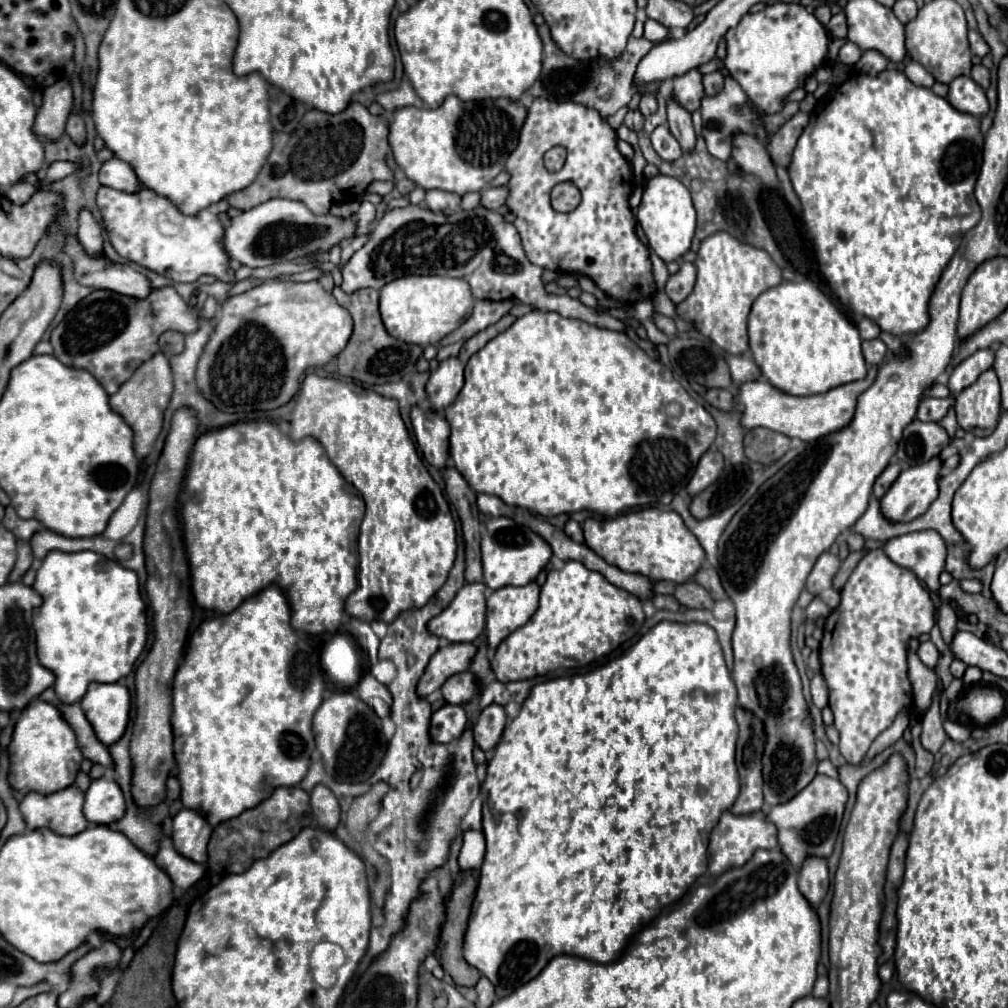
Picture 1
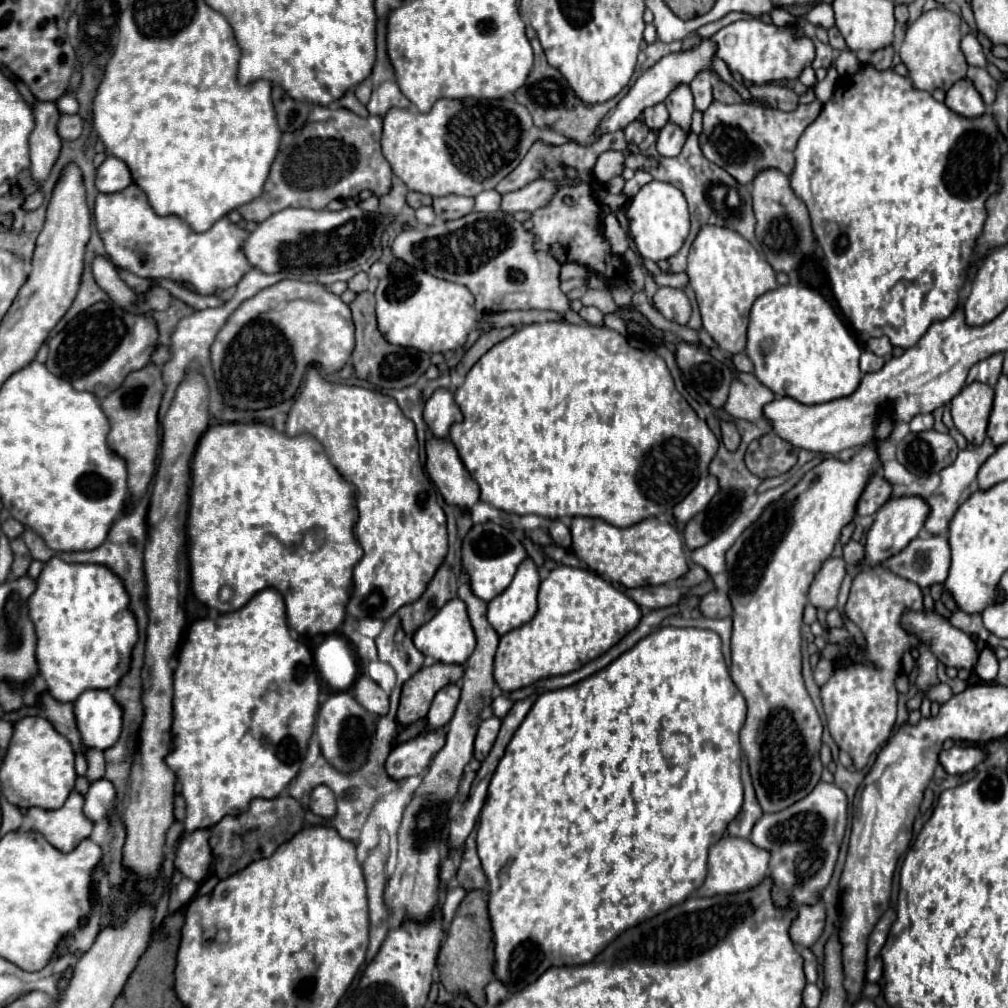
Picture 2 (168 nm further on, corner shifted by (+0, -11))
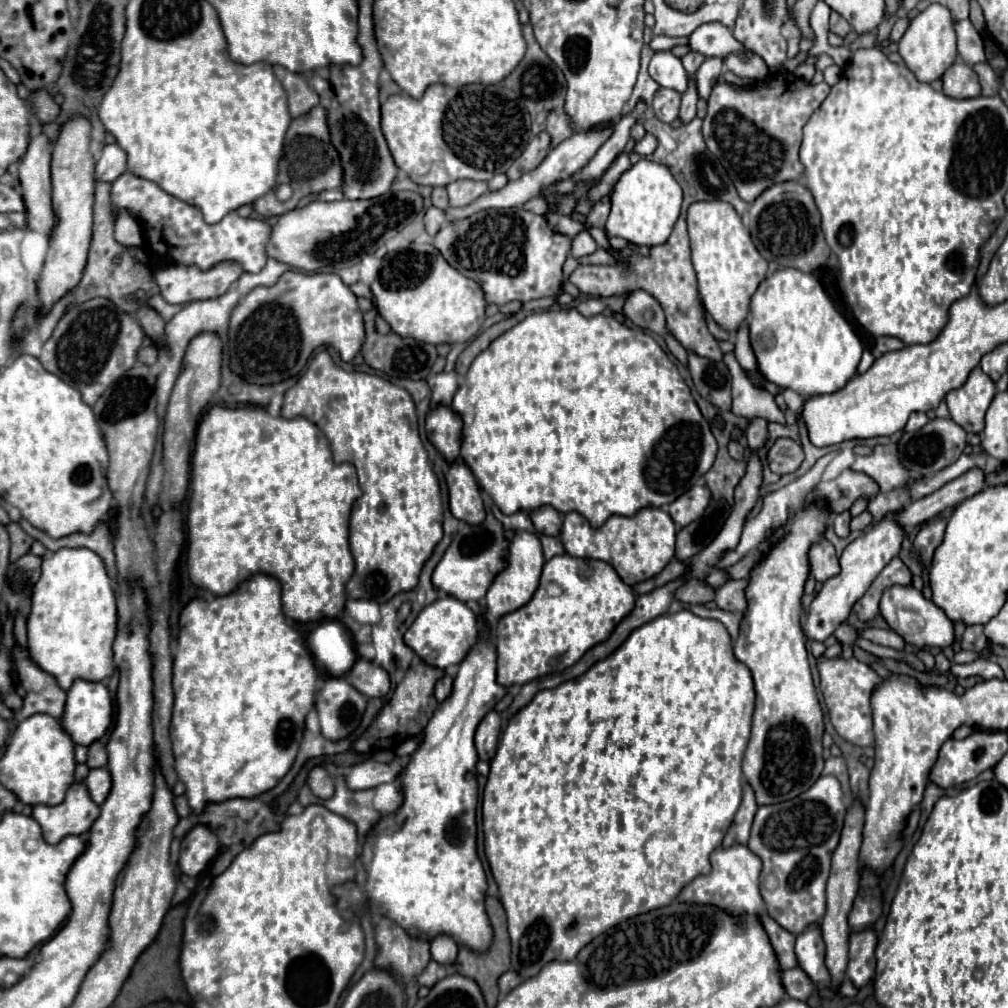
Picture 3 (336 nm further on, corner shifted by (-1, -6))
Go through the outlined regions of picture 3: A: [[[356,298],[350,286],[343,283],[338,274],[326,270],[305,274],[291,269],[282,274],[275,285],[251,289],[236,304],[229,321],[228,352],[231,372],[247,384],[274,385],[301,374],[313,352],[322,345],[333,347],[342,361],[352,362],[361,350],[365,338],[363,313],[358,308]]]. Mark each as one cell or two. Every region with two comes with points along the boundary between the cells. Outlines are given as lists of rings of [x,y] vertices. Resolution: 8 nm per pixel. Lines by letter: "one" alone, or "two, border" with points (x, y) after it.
A: one

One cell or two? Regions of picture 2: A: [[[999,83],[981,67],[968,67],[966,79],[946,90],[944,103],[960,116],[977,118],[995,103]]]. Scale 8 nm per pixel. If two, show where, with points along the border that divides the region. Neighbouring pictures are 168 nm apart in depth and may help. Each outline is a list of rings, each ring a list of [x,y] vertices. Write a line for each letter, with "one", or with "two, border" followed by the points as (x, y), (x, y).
A: two, border (966, 79), (977, 90), (986, 110)

